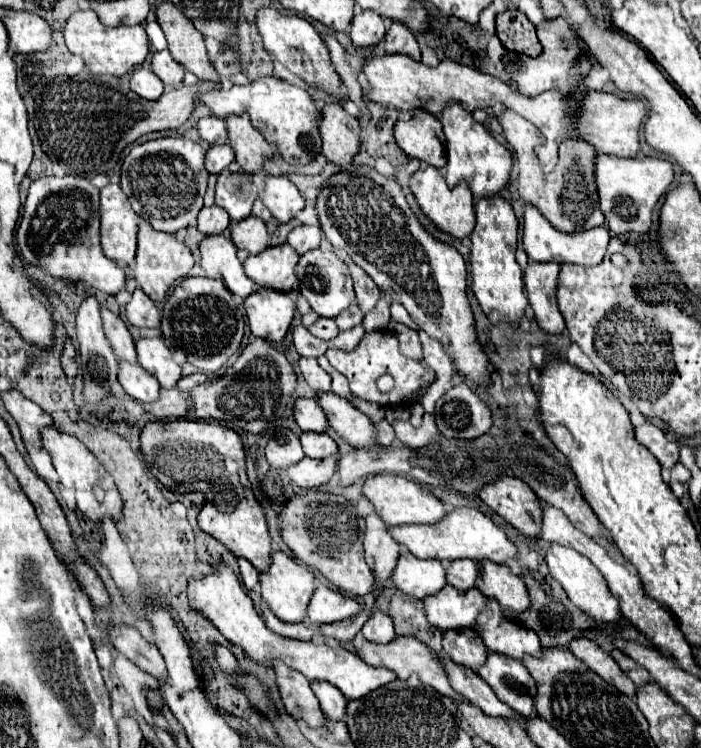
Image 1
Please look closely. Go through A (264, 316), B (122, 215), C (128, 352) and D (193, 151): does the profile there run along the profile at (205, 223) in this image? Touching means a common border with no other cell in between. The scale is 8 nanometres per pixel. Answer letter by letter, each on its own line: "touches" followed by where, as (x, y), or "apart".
A: apart
B: apart
C: apart
D: touches (198, 213)

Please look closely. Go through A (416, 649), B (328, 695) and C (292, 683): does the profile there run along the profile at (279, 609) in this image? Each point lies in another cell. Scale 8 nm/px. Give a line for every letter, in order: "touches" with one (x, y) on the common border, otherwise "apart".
A: apart
B: apart
C: apart

